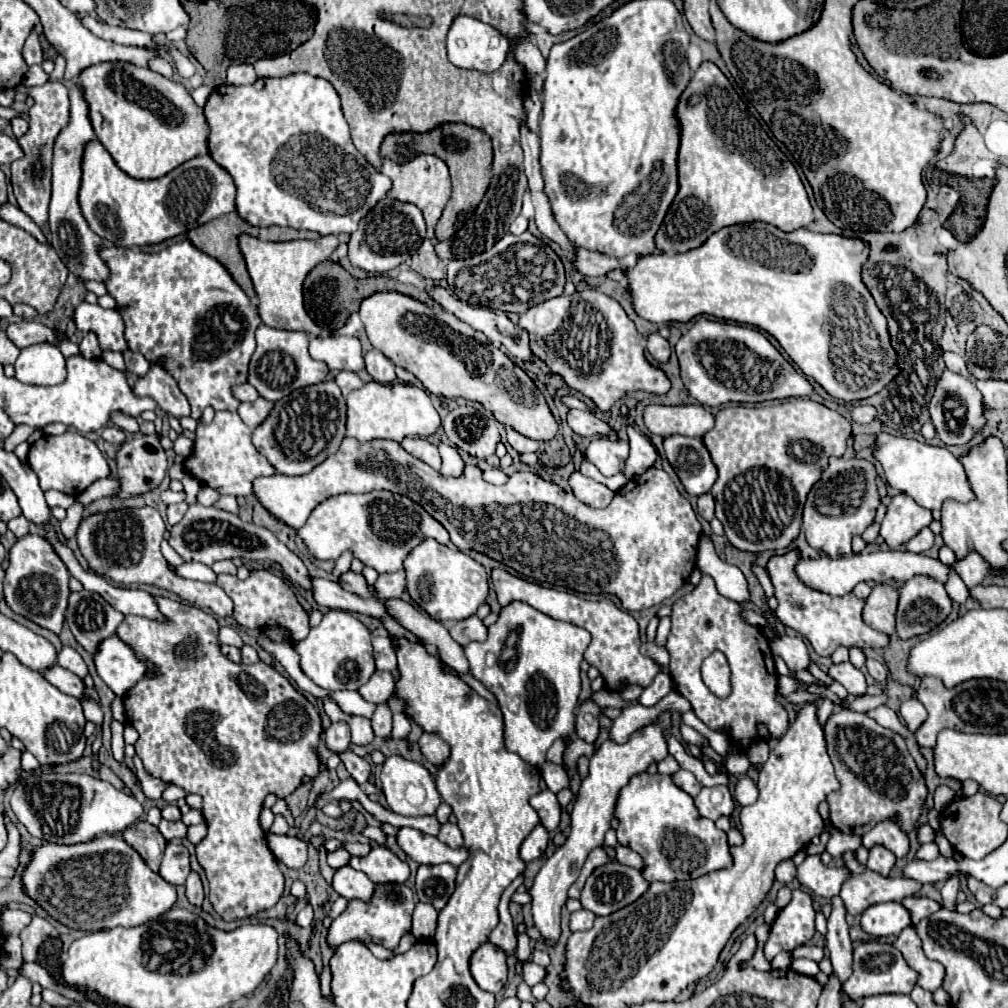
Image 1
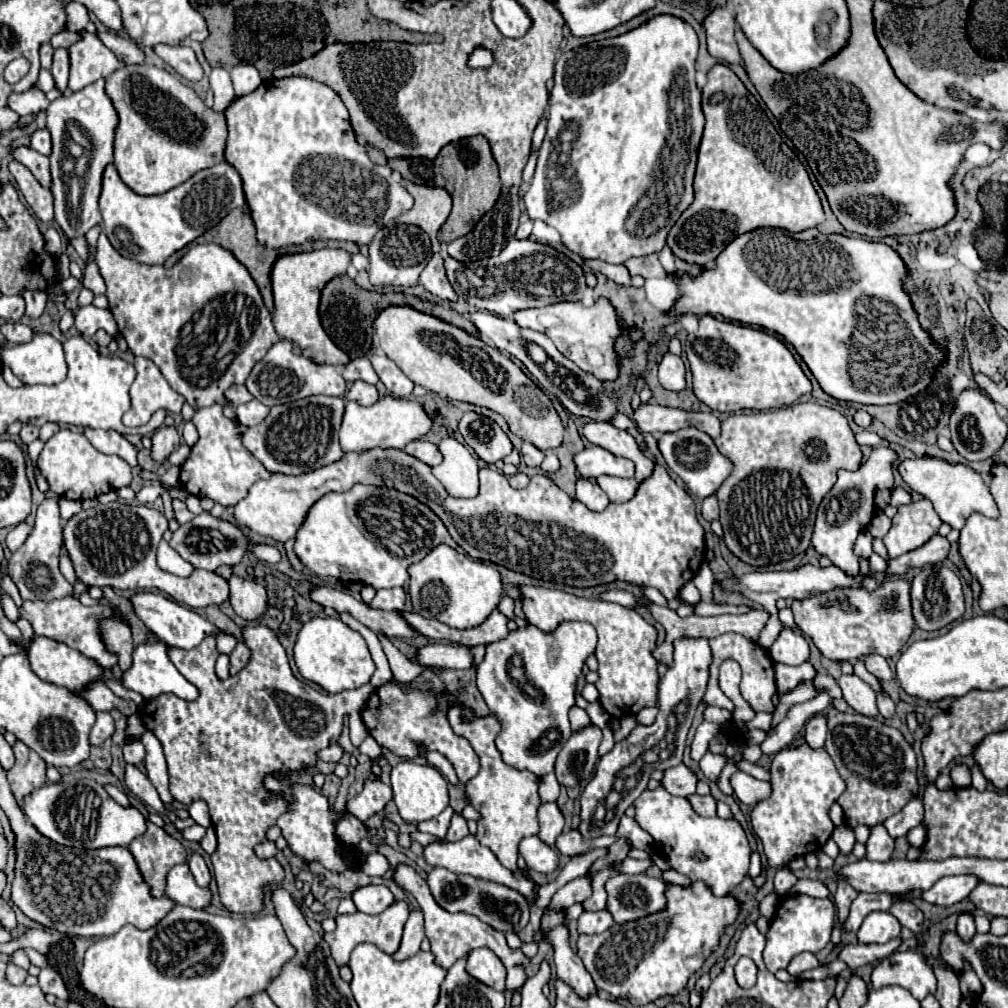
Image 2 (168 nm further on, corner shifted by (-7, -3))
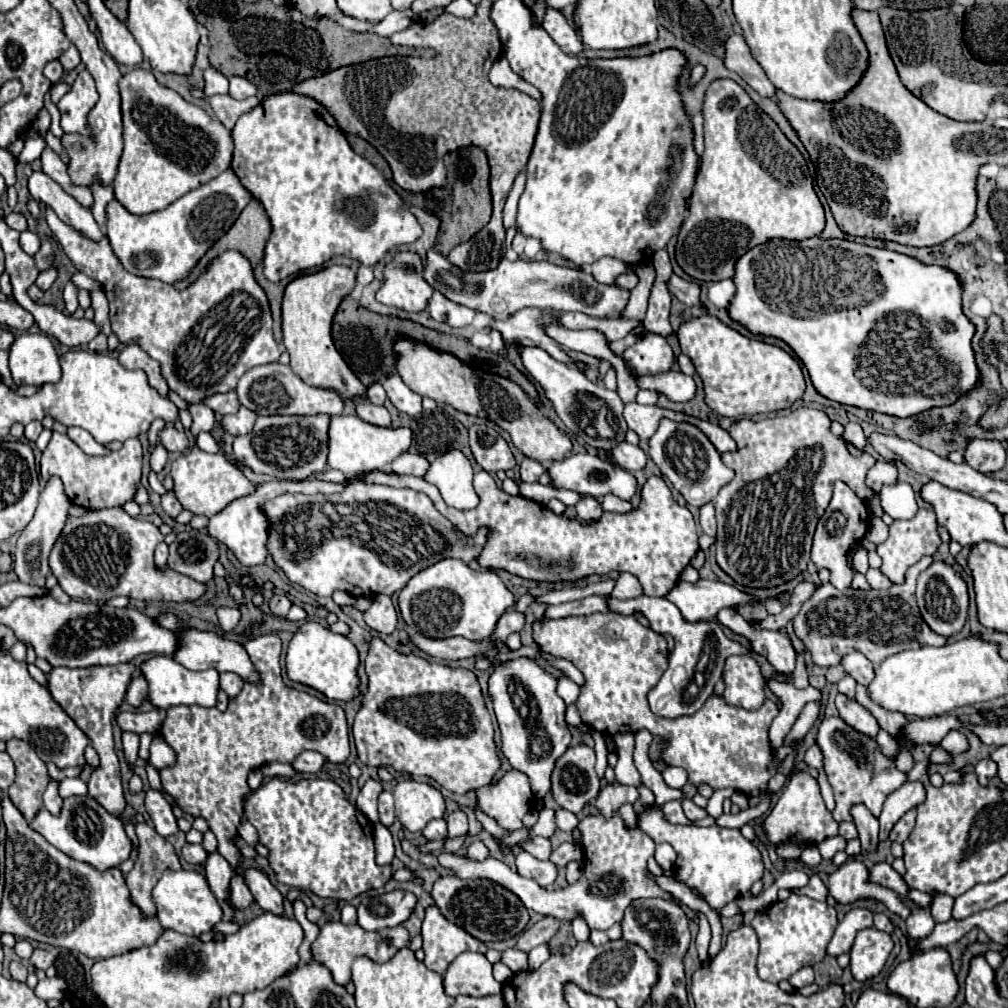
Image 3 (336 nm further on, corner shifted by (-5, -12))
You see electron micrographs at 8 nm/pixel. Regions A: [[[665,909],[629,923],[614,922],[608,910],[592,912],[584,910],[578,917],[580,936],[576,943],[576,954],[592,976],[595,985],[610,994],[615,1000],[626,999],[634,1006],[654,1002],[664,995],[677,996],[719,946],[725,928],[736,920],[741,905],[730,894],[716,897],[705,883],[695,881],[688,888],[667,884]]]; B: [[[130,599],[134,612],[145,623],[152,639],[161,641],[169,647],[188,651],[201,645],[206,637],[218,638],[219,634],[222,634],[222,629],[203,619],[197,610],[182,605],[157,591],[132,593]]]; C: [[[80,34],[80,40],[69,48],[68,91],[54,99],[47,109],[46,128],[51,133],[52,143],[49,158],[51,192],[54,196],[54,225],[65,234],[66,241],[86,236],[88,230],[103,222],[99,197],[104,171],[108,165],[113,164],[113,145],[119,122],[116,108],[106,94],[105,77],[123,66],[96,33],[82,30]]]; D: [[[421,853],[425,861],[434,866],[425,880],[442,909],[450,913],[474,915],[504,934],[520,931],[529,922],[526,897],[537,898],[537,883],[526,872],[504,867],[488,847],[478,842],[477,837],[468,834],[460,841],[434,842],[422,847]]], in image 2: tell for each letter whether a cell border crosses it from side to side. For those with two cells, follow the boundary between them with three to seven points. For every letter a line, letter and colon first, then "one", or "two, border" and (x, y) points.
A: two, border (615, 924), (602, 932), (580, 934)
B: one
C: two, border (104, 78), (100, 77), (77, 91), (68, 91)
D: two, border (434, 867), (443, 866), (453, 872), (500, 882), (525, 897)

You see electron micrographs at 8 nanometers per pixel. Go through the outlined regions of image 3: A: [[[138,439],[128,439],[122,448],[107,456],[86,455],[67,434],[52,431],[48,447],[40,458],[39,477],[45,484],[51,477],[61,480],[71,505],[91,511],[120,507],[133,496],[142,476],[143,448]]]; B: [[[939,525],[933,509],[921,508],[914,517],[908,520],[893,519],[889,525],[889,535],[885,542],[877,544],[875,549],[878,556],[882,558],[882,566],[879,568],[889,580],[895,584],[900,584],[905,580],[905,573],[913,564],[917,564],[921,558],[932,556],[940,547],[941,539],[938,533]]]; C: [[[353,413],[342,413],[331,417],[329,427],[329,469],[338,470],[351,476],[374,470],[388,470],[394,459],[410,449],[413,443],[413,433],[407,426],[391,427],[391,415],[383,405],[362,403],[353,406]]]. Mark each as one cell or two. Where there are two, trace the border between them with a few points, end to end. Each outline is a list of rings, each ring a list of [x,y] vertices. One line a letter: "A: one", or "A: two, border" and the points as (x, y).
A: one
B: one
C: two, border (353, 412), (365, 421), (390, 427)

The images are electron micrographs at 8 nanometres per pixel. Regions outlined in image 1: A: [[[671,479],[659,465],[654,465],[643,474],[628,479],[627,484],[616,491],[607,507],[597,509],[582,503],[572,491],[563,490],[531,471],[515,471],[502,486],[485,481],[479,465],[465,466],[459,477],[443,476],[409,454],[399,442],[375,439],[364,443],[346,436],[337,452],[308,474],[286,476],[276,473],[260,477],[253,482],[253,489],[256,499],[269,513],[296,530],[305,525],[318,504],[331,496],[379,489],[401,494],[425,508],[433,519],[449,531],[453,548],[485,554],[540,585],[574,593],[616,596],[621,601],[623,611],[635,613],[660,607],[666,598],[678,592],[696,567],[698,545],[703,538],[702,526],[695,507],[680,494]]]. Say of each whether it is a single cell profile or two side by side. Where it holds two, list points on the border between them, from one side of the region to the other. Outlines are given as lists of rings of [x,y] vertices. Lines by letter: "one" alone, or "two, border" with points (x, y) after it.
A: one

